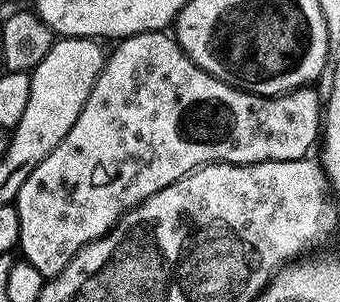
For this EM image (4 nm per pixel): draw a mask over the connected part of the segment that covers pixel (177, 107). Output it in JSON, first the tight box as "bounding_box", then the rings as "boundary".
{"bounding_box":[16,31,324,277],"boundary":[[[149,31],[148,33],[140,33],[139,35],[127,35],[125,39],[117,44],[118,47],[113,52],[112,50],[106,56],[106,63],[102,67],[100,77],[96,81],[96,85],[92,85],[92,93],[88,93],[88,101],[84,101],[84,109],[80,109],[80,117],[76,117],[76,125],[72,125],[72,129],[68,129],[68,133],[64,137],[64,141],[60,141],[60,145],[56,145],[56,149],[52,149],[52,153],[48,153],[48,157],[44,157],[44,161],[40,161],[40,165],[36,165],[36,169],[32,169],[30,174],[30,182],[20,185],[20,193],[16,200],[16,206],[19,213],[19,241],[18,247],[22,251],[21,258],[32,264],[33,267],[42,274],[43,277],[53,277],[58,275],[64,269],[64,265],[68,265],[68,261],[72,261],[72,257],[84,245],[88,245],[92,241],[96,241],[102,235],[106,235],[111,229],[117,225],[119,219],[126,214],[127,211],[132,210],[138,206],[139,203],[144,202],[148,197],[152,197],[160,189],[164,189],[168,185],[172,185],[176,181],[180,181],[185,175],[189,175],[192,171],[197,171],[199,167],[207,167],[209,163],[235,163],[243,167],[244,165],[252,165],[253,163],[264,163],[266,161],[296,161],[297,159],[305,159],[311,154],[310,151],[315,150],[316,144],[320,139],[320,132],[324,126],[324,111],[320,106],[320,99],[318,103],[318,95],[314,92],[313,86],[300,87],[296,91],[289,91],[286,95],[253,95],[251,91],[242,91],[238,87],[228,85],[224,81],[220,81],[216,77],[212,77],[204,69],[200,69],[191,61],[191,59],[182,52],[182,47],[178,44],[177,38],[171,37],[166,31]]]}

